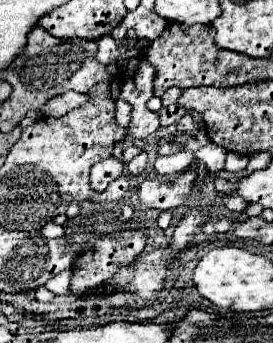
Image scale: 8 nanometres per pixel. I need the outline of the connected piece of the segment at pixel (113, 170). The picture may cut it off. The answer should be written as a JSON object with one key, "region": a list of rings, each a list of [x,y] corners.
{"region":[[[108,157],[104,161],[98,161],[92,167],[92,171],[90,171],[90,185],[98,193],[102,193],[102,191],[106,191],[110,181],[118,179],[120,175],[122,175],[122,162],[114,159],[114,157]]]}

